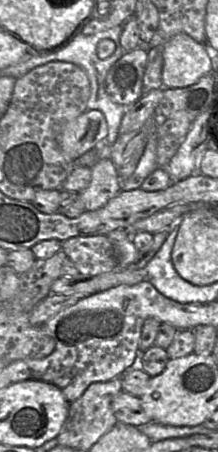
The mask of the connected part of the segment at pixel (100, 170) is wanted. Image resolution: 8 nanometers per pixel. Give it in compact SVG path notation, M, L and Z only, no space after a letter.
M99 159L91 168L91 173L90 185L79 193L87 211L103 207L121 191L117 168L111 159Z

